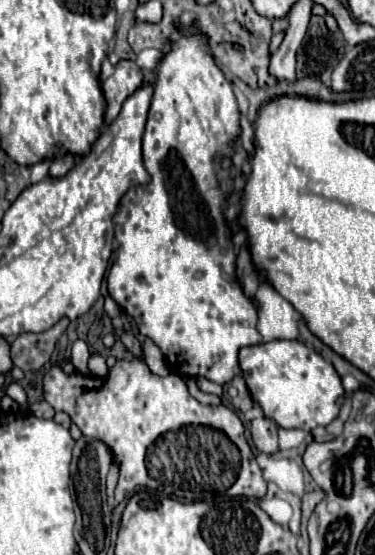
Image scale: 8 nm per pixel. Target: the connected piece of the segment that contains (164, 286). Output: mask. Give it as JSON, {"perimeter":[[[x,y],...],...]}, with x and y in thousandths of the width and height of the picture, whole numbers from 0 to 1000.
{"perimeter":[[[507,41],[475,49],[475,56],[480,67],[453,74],[453,92],[437,95],[416,121],[411,171],[379,254],[384,301],[405,323],[384,348],[331,351],[304,391],[315,463],[288,492],[288,528],[325,560],[363,578],[368,596],[427,625],[459,668],[507,679],[549,679],[597,694],[640,672],[635,632],[699,614],[683,596],[683,550],[645,532],[624,503],[624,445],[603,423],[587,380],[597,351],[581,326],[613,326],[613,315],[587,305],[587,294],[565,290],[571,279],[592,286],[624,276],[608,258],[640,240],[640,200],[619,153],[576,117],[555,70],[528,45]]]}

